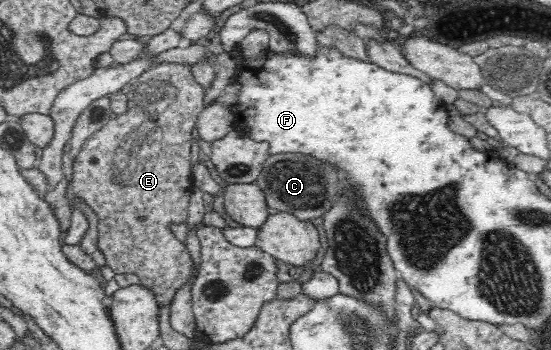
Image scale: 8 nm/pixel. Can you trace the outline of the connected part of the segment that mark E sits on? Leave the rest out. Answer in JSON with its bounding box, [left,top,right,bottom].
[68,62,206,308]

